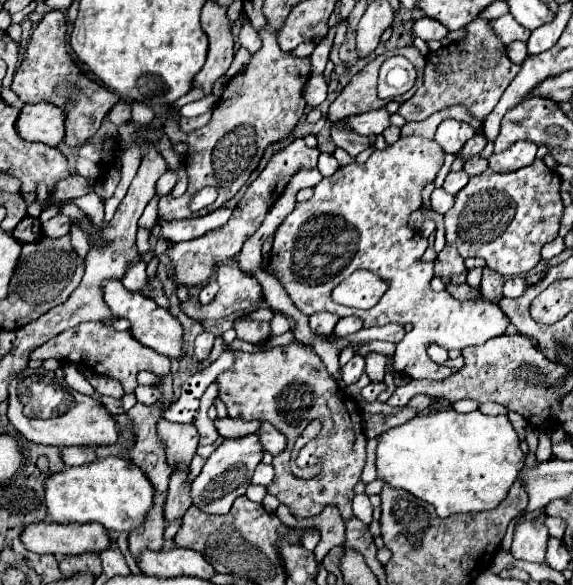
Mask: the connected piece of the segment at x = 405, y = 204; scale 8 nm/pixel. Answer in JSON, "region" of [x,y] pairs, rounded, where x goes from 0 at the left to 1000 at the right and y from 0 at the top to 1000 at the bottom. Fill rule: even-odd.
{"region":[[[705,232],[674,256],[653,256],[653,263],[642,270],[639,280],[618,277],[590,287],[579,301],[565,304],[548,321],[548,335],[541,342],[517,349],[510,366],[485,390],[471,438],[471,458],[478,462],[482,475],[499,492],[499,499],[510,503],[513,523],[538,540],[565,530],[583,533],[590,540],[625,540],[635,547],[635,561],[670,557],[677,550],[691,550],[691,554],[719,550],[726,568],[733,568],[736,581],[743,581],[743,591],[754,578],[754,585],[768,588],[778,598],[838,591],[848,581],[880,571],[890,547],[887,540],[880,540],[869,520],[848,513],[799,516],[782,499],[754,496],[750,479],[754,479],[757,451],[736,448],[736,434],[747,424],[747,407],[740,407],[729,393],[712,390],[712,369],[736,352],[736,335],[733,335],[736,321],[761,304],[771,280],[775,280],[775,256],[768,256],[768,250],[757,239],[733,232]],[[625,458],[649,462],[681,485],[677,499],[667,506],[667,516],[660,516],[646,530],[593,523],[576,509],[583,489],[600,479],[600,468],[614,468]]]}

